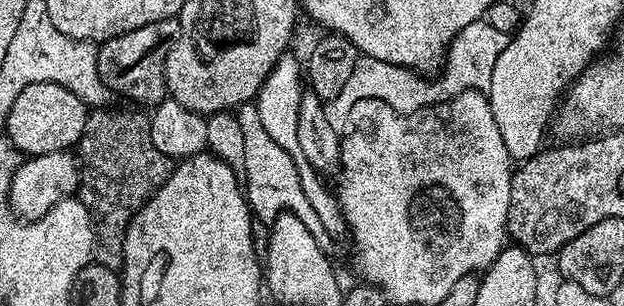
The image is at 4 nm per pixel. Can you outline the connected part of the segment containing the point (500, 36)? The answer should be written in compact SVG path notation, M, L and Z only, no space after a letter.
M487 19L470 22L466 30L462 30L453 38L442 71L435 78L425 78L410 68L361 55L354 66L354 74L350 74L346 86L342 86L342 94L325 103L326 118L336 132L343 133L348 127L350 110L354 110L354 106L363 100L386 100L395 112L403 114L416 112L429 104L441 103L445 98L457 96L465 90L487 93L490 78L494 74L494 62L498 62L498 54L506 50L509 39L508 34L494 30Z

